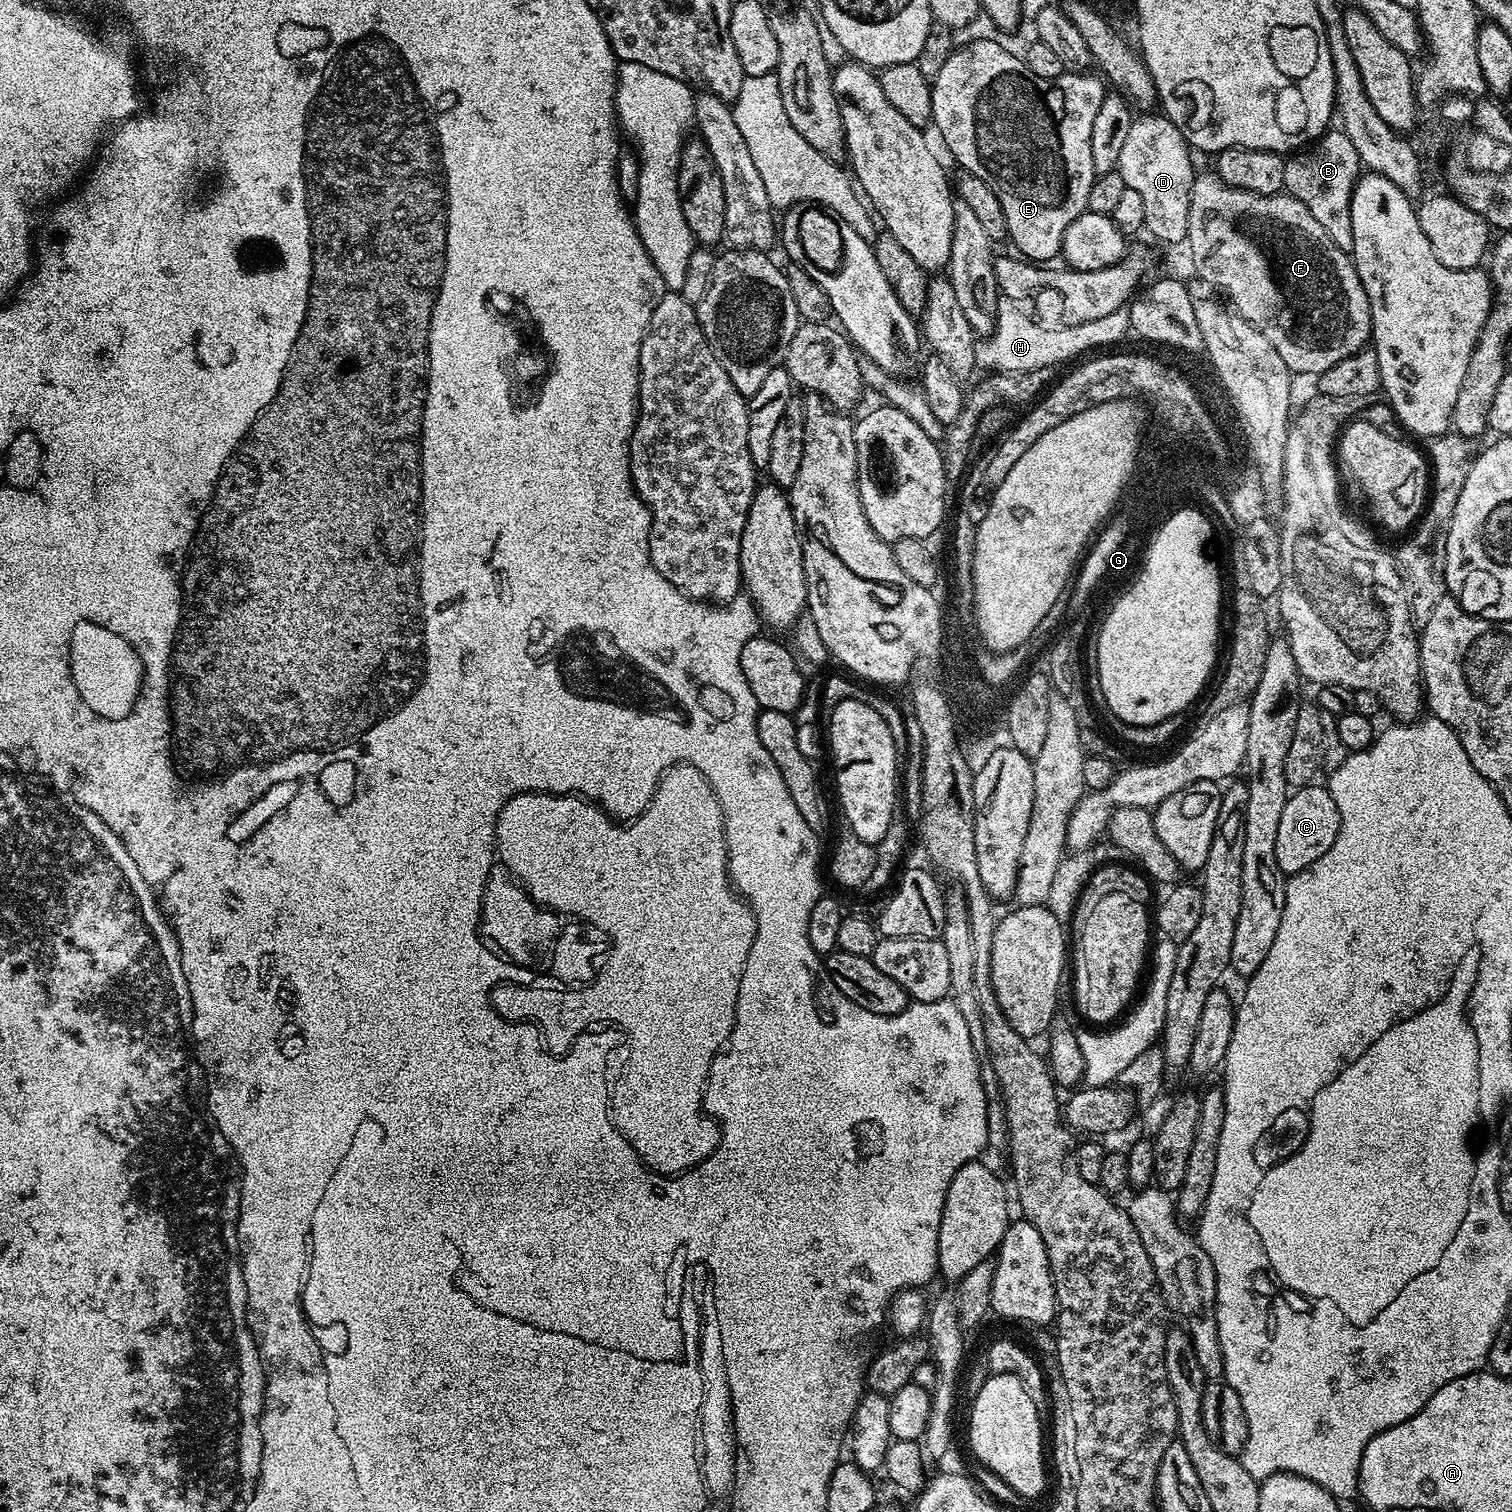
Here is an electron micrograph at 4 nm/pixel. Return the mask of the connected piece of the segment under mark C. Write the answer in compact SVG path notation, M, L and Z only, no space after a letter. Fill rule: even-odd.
M1313 782L1306 788L1295 789L1286 802L1286 810L1282 810L1282 818L1278 821L1278 838L1274 842L1274 854L1278 858L1281 872L1291 874L1306 870L1330 846L1334 846L1334 838L1338 838L1340 815L1334 798L1327 787Z

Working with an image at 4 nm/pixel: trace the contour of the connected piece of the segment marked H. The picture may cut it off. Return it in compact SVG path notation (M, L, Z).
M1013 302L1001 303L996 309L995 324L987 335L976 341L976 363L981 369L986 368L984 370L989 373L1022 373L1038 370L1040 367L1055 369L1063 360L1075 361L1093 350L1099 350L1104 341L1117 341L1127 337L1130 332L1128 313L1124 310L1060 330L1043 329L1023 310L1019 303Z

